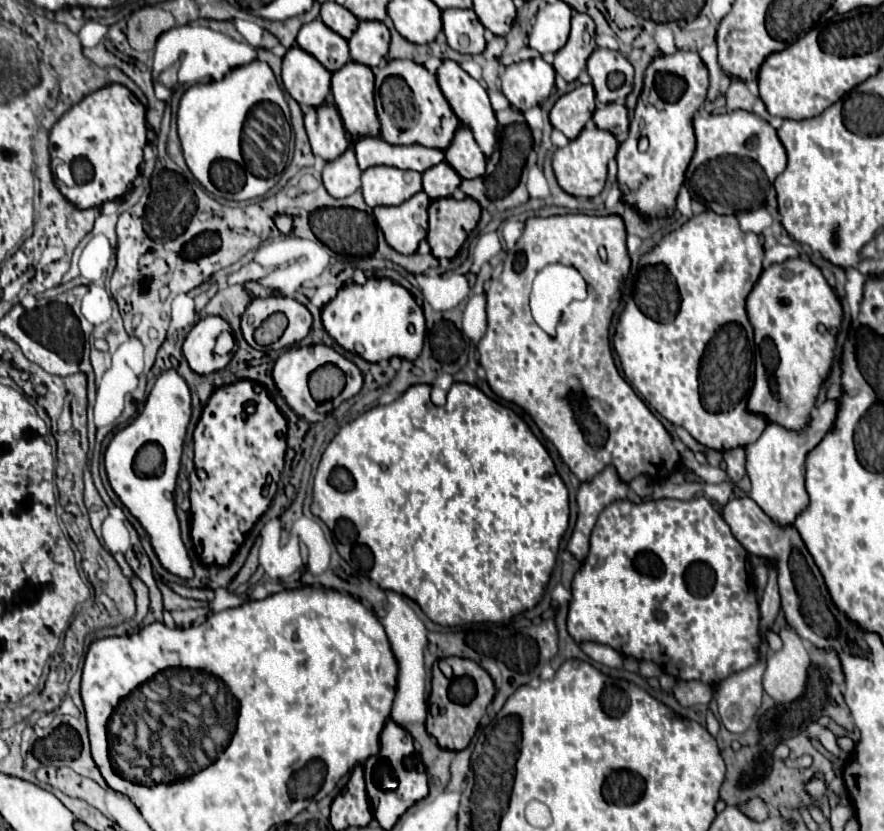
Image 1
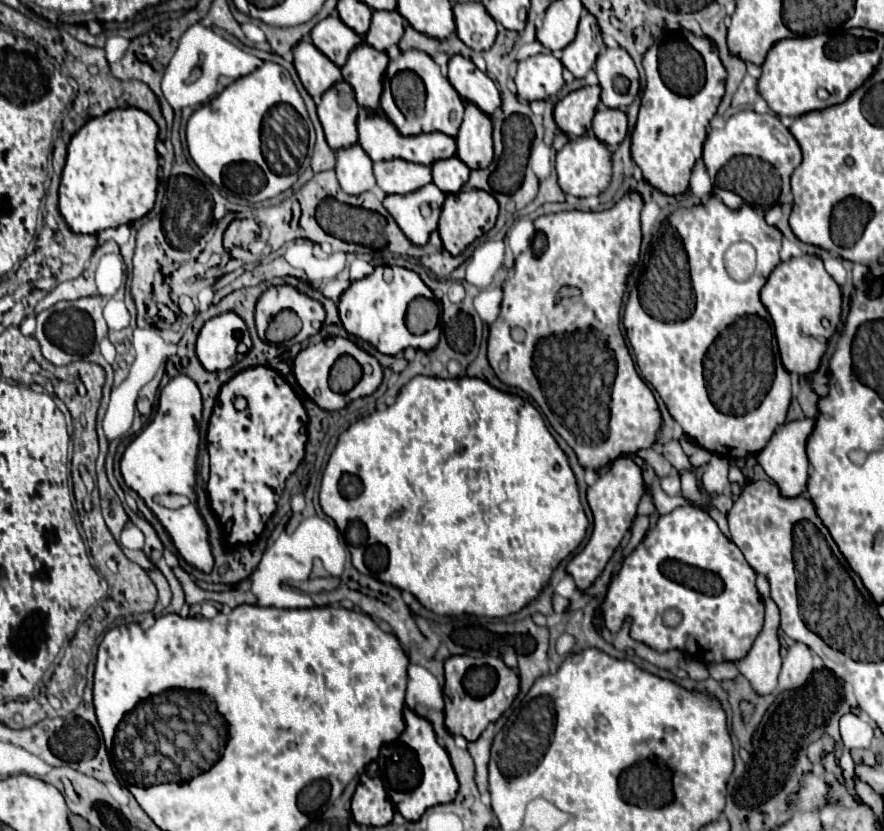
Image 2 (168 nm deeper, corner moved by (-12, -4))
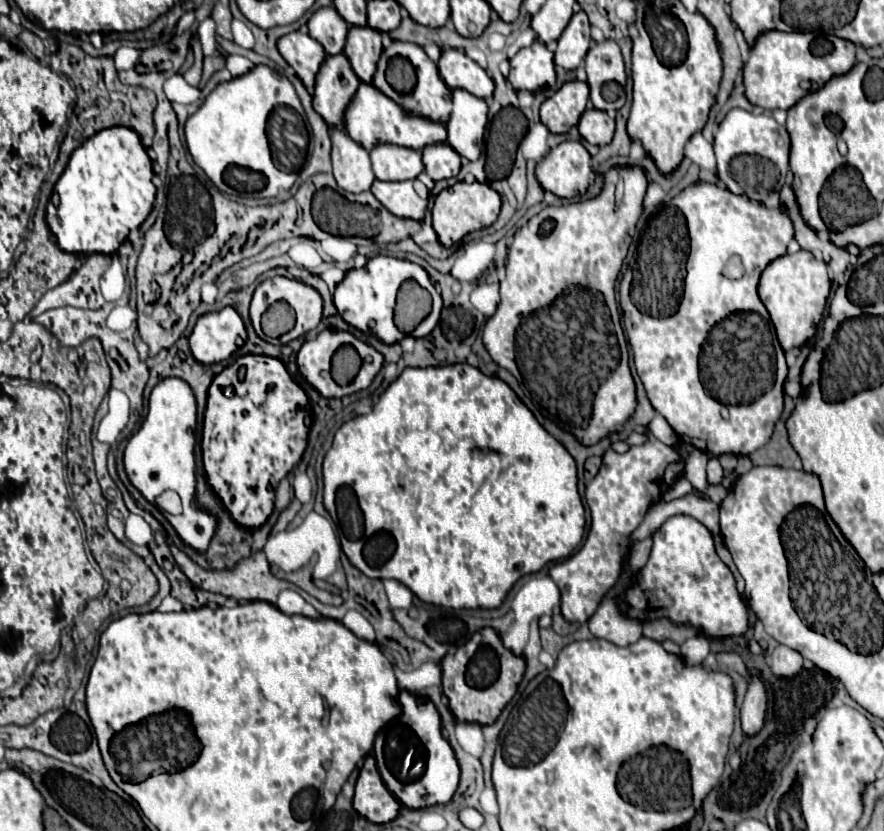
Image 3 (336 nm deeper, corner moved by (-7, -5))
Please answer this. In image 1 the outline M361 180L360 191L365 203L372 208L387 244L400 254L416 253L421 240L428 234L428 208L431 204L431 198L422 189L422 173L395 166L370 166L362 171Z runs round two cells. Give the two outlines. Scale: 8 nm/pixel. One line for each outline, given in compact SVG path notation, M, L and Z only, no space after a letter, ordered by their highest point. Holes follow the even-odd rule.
M370 166L361 174L365 203L376 206L398 206L422 190L422 173L395 166Z
M422 189L398 206L376 206L376 208L372 208L373 217L391 248L404 255L416 253L421 240L426 239L428 234L428 208L430 204L431 198Z

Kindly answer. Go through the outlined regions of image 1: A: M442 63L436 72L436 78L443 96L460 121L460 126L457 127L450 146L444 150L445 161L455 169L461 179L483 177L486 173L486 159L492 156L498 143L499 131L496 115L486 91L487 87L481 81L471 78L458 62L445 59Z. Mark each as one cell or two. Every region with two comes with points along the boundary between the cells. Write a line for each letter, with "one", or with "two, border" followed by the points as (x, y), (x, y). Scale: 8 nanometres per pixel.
A: two, border (460, 123), (462, 122), (470, 130), (474, 140), (487, 157)

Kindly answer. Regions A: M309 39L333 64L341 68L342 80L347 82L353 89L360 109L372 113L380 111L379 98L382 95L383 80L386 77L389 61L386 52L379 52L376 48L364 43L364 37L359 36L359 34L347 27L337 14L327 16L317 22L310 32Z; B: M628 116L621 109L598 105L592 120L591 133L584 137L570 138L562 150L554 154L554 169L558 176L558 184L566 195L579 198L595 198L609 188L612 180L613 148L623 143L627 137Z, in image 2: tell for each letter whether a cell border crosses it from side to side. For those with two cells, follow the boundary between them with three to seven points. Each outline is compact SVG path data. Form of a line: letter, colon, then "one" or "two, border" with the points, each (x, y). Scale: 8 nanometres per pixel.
A: two, border (363, 43), (358, 45), (348, 55), (346, 62), (341, 68)
B: two, border (590, 133), (601, 140), (612, 148)

